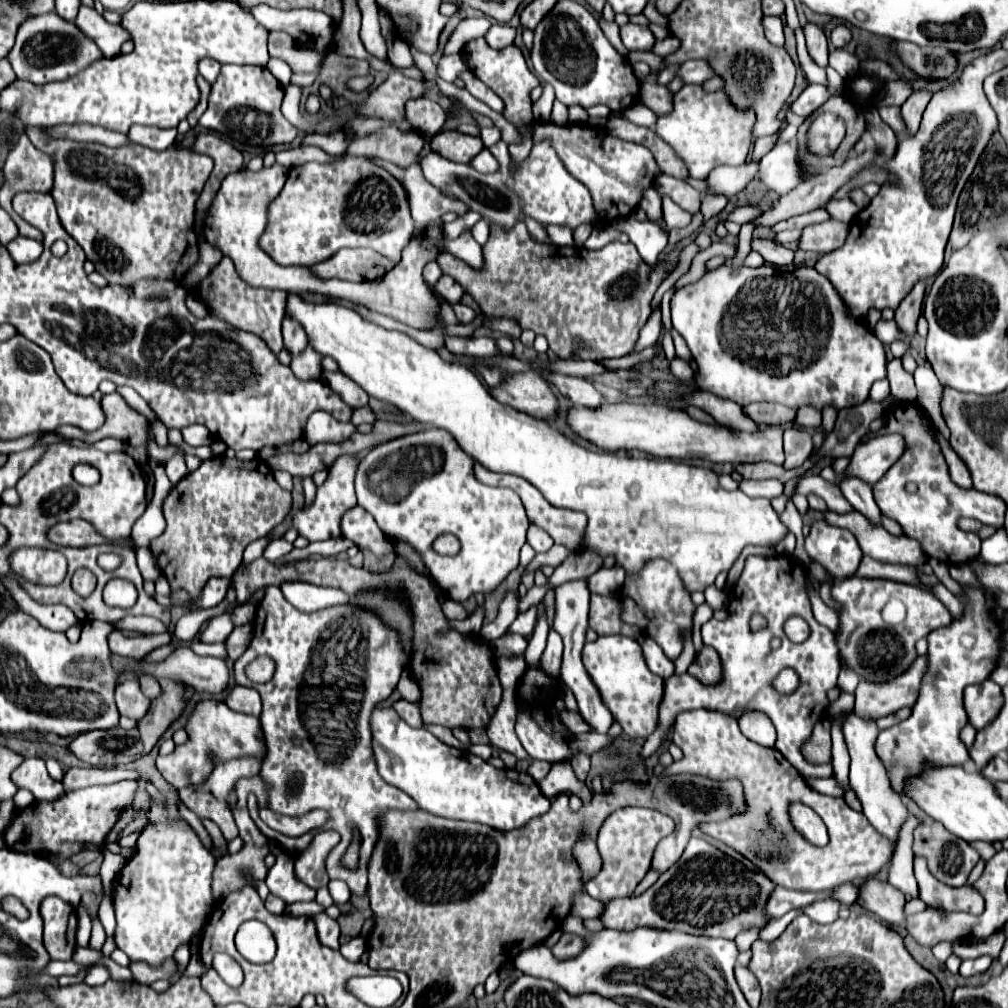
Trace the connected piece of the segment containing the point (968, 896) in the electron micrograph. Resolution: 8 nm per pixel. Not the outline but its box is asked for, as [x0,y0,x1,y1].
[913,857,983,913]

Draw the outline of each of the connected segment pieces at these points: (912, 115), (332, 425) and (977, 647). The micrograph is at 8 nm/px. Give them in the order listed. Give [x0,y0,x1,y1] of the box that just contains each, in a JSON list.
[[901,89,933,131],[303,411,355,443],[877,585,1003,795]]

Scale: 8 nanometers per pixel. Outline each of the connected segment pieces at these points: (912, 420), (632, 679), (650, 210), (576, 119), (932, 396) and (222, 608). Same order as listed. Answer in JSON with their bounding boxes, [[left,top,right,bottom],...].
[[873,403,1007,563],[581,635,663,739],[639,187,667,231],[568,106,588,123],[915,361,950,439],[175,599,243,643]]

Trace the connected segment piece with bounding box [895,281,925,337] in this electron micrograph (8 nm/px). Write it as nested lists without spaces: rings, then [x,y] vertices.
[[[919,281],[913,287],[913,291],[895,309],[895,323],[897,323],[899,331],[907,337],[913,337],[913,333],[915,333],[915,325],[917,325],[917,319],[921,315],[923,293],[925,293],[925,281]]]

